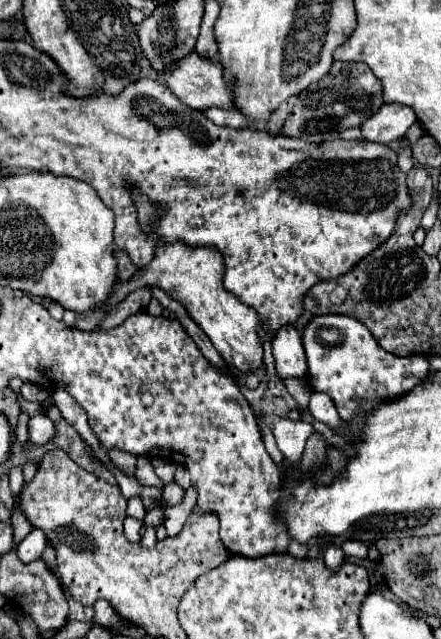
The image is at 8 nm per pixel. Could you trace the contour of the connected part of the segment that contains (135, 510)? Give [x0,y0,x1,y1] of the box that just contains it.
[127,496,146,519]

